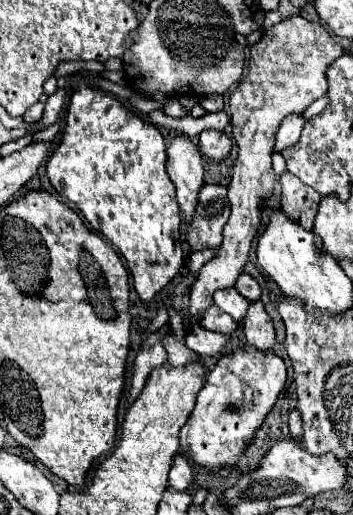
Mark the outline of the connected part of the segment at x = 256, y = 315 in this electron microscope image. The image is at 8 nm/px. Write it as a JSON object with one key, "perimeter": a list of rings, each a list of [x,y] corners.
{"perimeter":[[[255,301],[245,319],[243,319],[243,329],[245,329],[245,337],[247,337],[247,343],[255,349],[261,349],[261,351],[267,351],[275,345],[275,329],[273,329],[273,321],[271,317],[267,315],[265,307],[261,301]]]}

